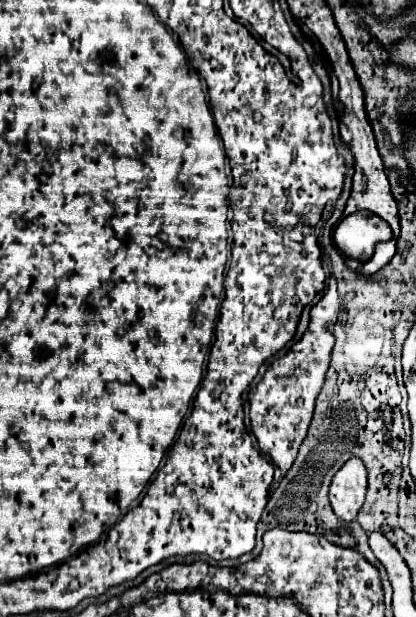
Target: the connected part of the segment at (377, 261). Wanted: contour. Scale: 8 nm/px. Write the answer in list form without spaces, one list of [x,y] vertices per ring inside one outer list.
[[[392,238],[392,242],[380,242],[380,246],[376,246],[376,254],[360,266],[360,272],[366,276],[378,272],[382,266],[386,266],[392,260],[394,254],[396,254],[396,238]]]

